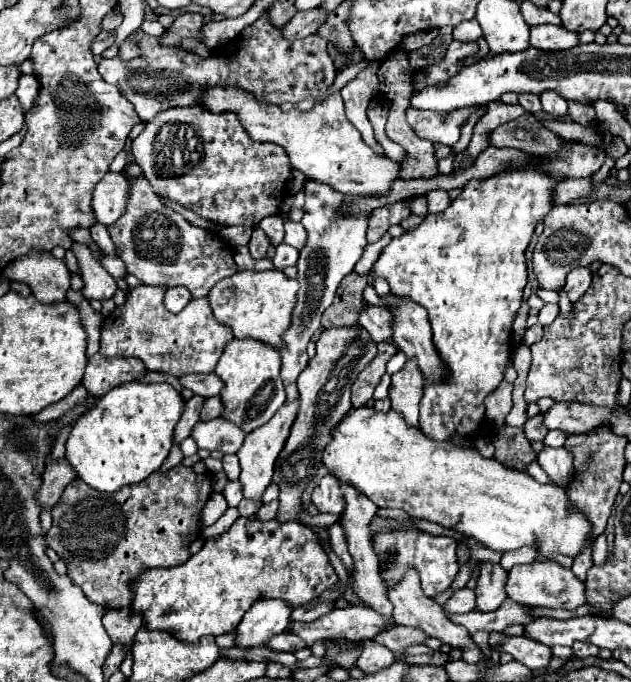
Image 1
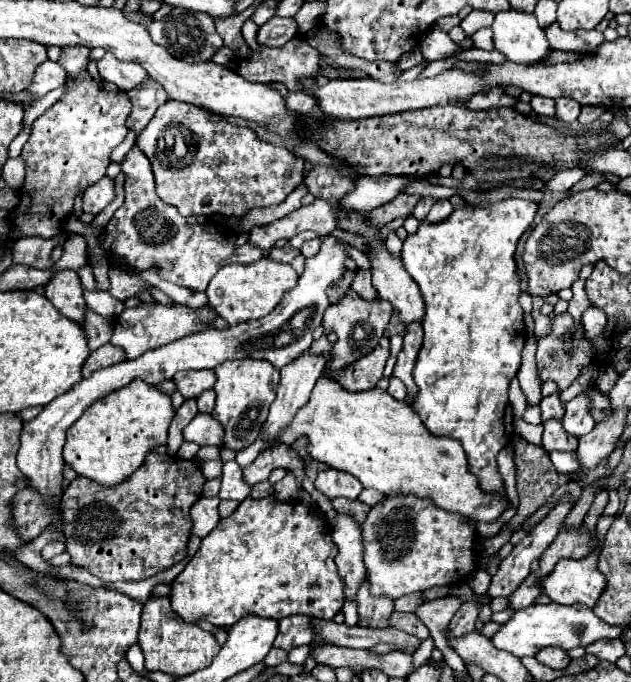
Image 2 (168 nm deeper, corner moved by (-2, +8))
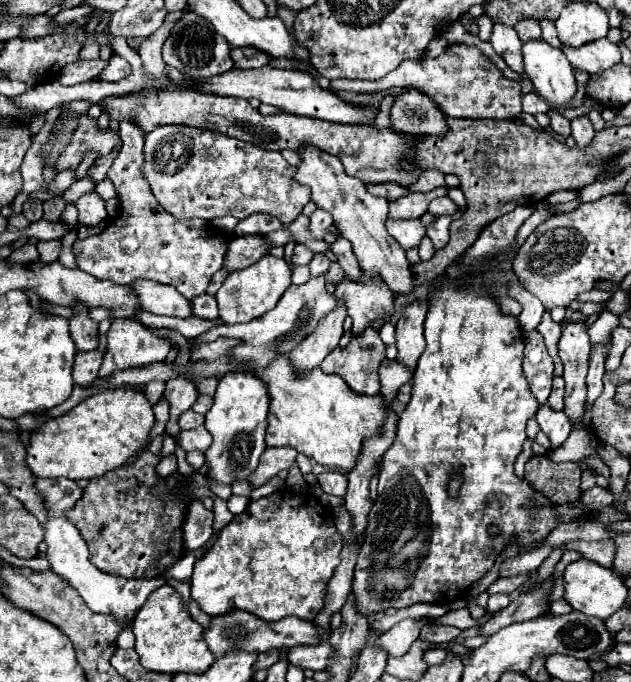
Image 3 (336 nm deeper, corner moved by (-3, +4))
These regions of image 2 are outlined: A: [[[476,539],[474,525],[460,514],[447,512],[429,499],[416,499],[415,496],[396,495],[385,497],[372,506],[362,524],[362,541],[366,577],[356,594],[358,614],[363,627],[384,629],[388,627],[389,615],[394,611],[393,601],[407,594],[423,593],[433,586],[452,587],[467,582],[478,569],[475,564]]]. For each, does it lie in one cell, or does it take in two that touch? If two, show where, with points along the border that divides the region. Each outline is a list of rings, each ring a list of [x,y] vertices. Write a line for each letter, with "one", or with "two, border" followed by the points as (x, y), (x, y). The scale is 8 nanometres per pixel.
A: two, border (366, 576), (372, 593), (375, 595), (384, 594), (393, 600)

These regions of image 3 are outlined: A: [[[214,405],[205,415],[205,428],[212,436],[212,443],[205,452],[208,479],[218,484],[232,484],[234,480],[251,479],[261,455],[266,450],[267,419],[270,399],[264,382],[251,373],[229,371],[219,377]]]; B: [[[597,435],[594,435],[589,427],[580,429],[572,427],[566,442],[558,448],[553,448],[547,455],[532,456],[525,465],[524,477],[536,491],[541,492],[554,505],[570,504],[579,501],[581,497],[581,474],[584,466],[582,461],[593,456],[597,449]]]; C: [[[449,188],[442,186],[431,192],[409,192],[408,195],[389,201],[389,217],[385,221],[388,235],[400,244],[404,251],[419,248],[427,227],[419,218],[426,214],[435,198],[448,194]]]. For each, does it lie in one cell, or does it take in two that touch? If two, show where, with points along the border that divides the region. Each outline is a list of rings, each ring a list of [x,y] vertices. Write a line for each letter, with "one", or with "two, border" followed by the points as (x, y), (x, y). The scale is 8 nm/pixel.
A: one
B: two, border (546, 455), (553, 461), (570, 460), (580, 463)
C: two, border (389, 217), (404, 219), (418, 219)

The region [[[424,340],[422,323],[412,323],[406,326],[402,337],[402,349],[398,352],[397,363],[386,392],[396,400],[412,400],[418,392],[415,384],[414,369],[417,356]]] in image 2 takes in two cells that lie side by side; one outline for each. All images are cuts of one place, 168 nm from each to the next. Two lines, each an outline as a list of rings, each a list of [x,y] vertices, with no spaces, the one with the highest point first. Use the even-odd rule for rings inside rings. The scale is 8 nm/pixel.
[[[412,323],[406,326],[405,335],[402,337],[402,349],[396,357],[397,363],[394,366],[395,369],[393,369],[393,376],[399,378],[406,387],[407,400],[414,399],[418,392],[414,379],[414,369],[423,340],[422,323]]]
[[[391,376],[386,392],[390,396],[393,396],[393,398],[396,398],[396,400],[407,400],[406,387],[404,387],[403,382],[399,378],[396,378],[396,376]]]

